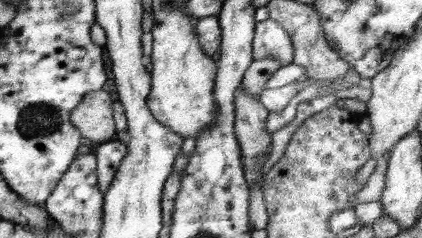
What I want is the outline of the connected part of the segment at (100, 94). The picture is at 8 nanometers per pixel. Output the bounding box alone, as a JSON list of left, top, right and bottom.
[70,89,115,144]

